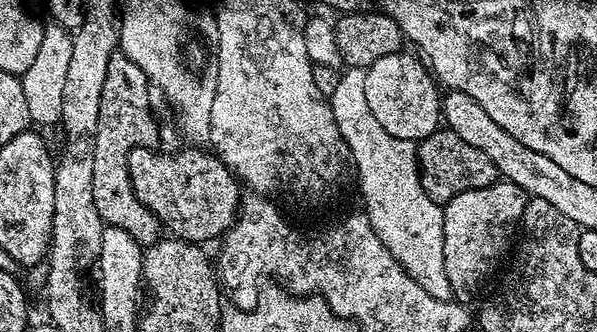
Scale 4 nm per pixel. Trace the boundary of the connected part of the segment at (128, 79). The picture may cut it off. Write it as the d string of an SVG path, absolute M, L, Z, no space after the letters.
M122 51L109 59L109 71L105 71L105 84L101 86L101 111L97 115L97 135L93 147L93 203L104 226L121 228L142 247L154 245L160 240L161 222L145 203L137 199L133 183L129 179L127 160L135 149L150 149L158 146L159 125L151 114L153 85Z

